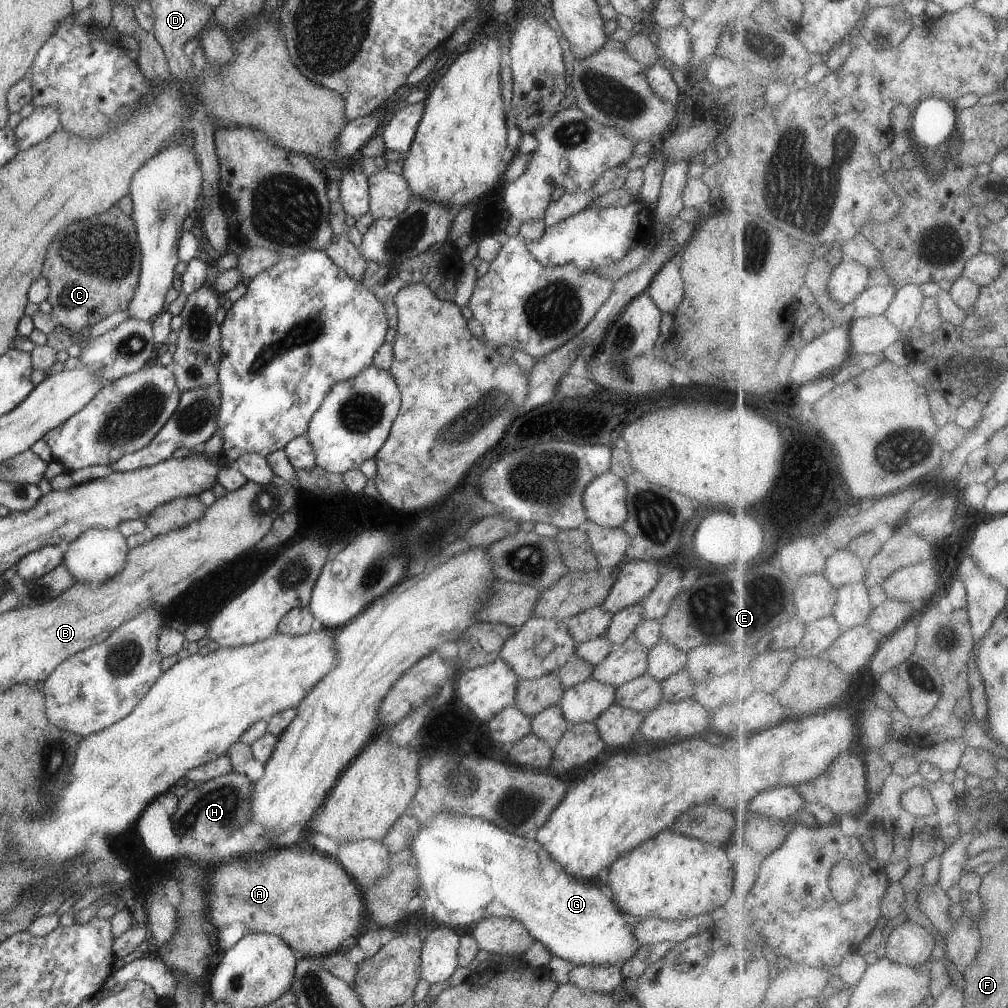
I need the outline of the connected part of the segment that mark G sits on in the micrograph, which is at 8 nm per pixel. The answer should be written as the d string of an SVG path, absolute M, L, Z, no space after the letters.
M440 813L430 825L419 830L412 850L419 872L417 894L426 896L422 916L432 918L432 924L458 931L464 926L488 917L511 918L522 923L532 938L540 941L554 957L576 965L618 965L629 960L639 949L633 926L624 920L624 913L613 899L606 897L589 882L575 879L548 856L537 840L527 839L501 829L478 817Z

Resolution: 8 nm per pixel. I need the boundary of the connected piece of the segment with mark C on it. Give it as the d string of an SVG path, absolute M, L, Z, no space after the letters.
M116 206L96 220L70 224L48 248L42 277L48 281L48 302L57 326L69 334L85 334L102 319L129 307L141 269L135 222Z

